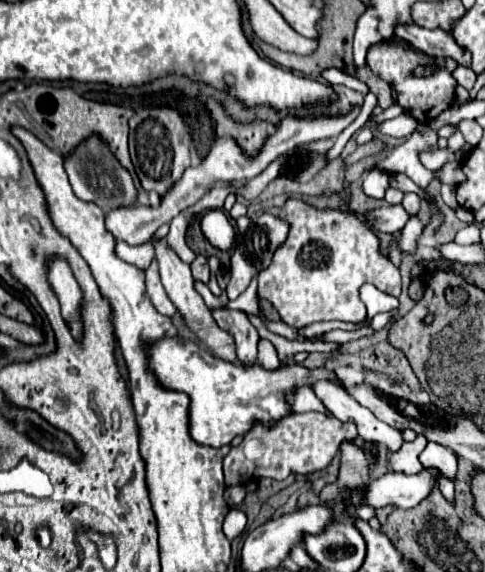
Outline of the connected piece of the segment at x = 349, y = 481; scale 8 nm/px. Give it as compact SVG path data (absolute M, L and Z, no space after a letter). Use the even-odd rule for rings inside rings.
M342 441L338 477L334 483L328 483L322 489L320 499L324 503L338 501L338 497L342 497L342 493L350 493L354 485L366 485L366 481L372 479L372 467L374 459L370 457L370 453L366 453L364 447L356 445L354 441Z

